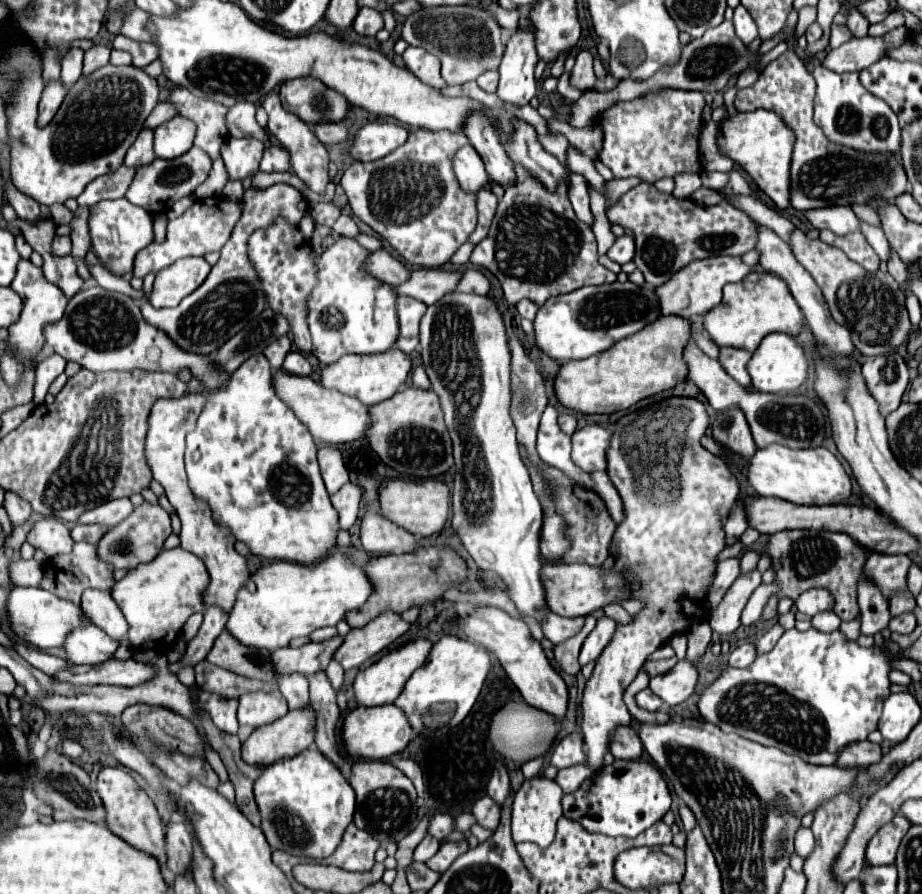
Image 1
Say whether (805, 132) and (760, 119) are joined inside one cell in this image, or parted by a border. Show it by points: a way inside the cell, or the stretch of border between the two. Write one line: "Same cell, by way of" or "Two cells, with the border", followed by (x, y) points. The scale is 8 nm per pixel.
Two cells, with the border (740, 112), (750, 112), (764, 108), (777, 113), (784, 119), (788, 127), (792, 128), (796, 138), (796, 144), (793, 146), (791, 169)

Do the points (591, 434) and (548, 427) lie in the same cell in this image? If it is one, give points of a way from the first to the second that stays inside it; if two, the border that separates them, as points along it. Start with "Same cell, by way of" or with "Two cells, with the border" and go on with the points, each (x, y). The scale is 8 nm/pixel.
Two cells, with the border (572, 436), (572, 461), (574, 461), (574, 463), (578, 465), (578, 467), (581, 467), (582, 469), (584, 469), (584, 471), (587, 471), (591, 474)

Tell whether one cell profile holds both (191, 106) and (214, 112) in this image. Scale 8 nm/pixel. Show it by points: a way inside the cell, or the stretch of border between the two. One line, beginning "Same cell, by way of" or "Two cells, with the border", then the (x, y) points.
Same cell, by way of (203, 108)

